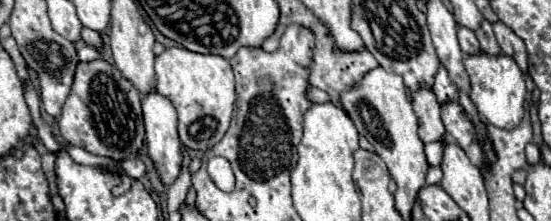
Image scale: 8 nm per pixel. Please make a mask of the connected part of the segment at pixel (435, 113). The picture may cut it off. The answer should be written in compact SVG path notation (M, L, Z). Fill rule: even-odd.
M418 90L412 94L414 96L414 102L412 102L412 108L418 116L418 136L424 144L428 142L436 142L438 138L444 136L444 124L442 124L442 118L440 118L440 104L438 100L434 98L434 92L432 90Z

